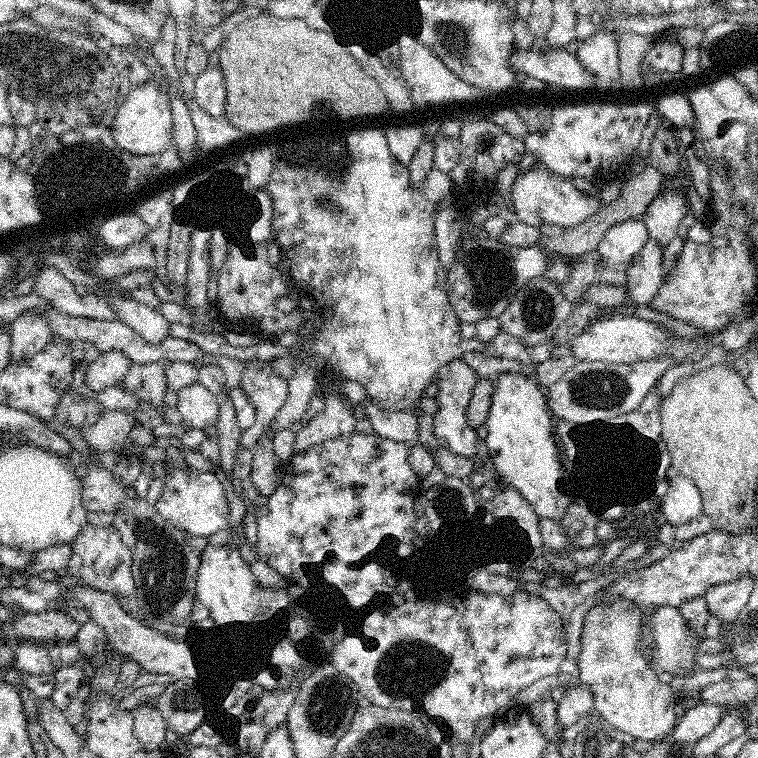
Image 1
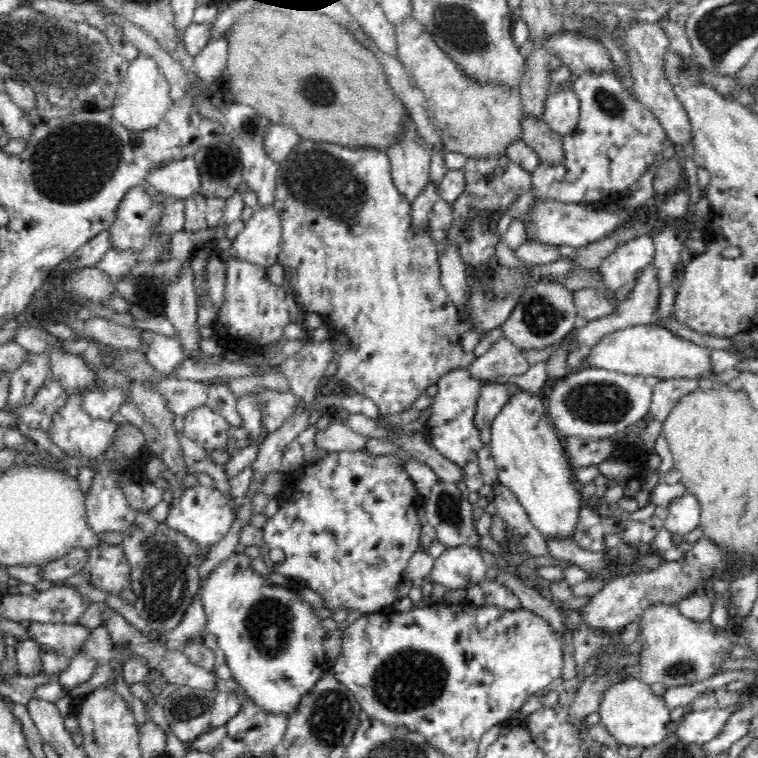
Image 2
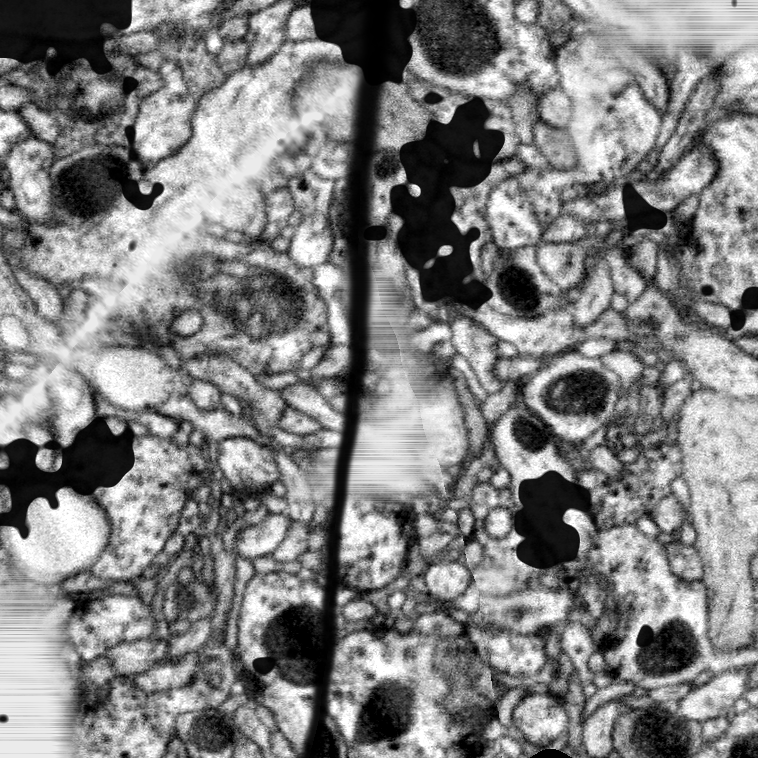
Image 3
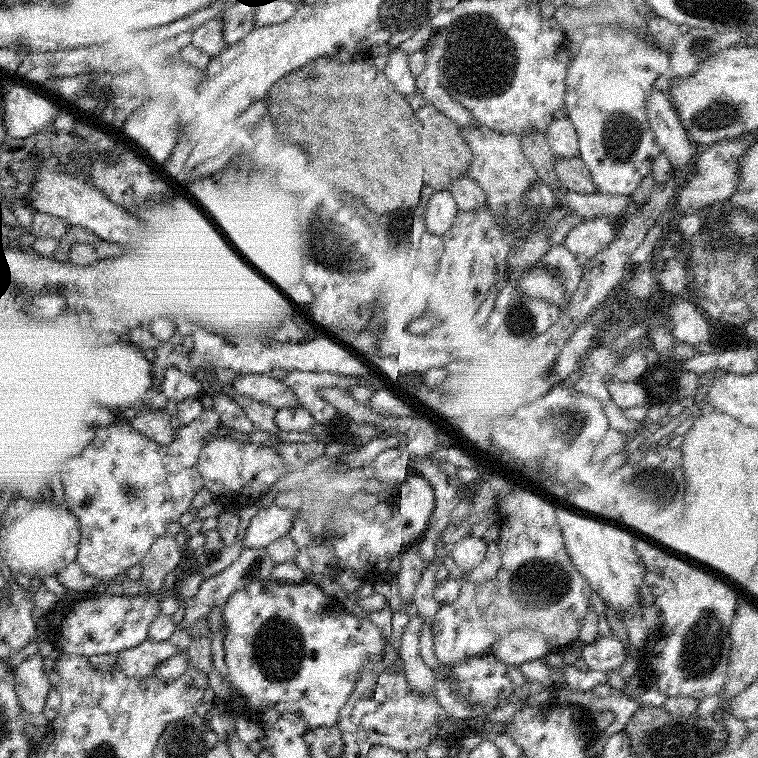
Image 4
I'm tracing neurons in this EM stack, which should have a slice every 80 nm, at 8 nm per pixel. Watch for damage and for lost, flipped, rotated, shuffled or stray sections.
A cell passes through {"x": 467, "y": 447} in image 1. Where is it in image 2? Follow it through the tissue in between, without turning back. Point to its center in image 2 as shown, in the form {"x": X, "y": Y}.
{"x": 452, "y": 416}

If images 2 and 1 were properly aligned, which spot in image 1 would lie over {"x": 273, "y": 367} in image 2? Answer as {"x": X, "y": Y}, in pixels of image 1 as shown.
{"x": 270, "y": 353}

